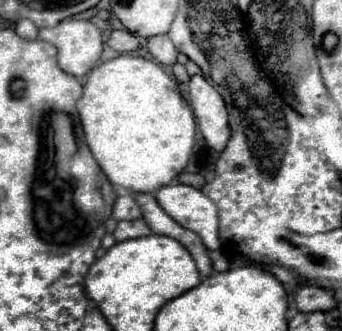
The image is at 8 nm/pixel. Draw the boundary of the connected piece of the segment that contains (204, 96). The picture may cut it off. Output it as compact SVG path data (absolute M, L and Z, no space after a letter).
M194 75L188 87L190 87L188 91L190 107L194 111L194 117L208 147L222 153L230 139L230 127L228 127L228 111L220 93L202 75Z

